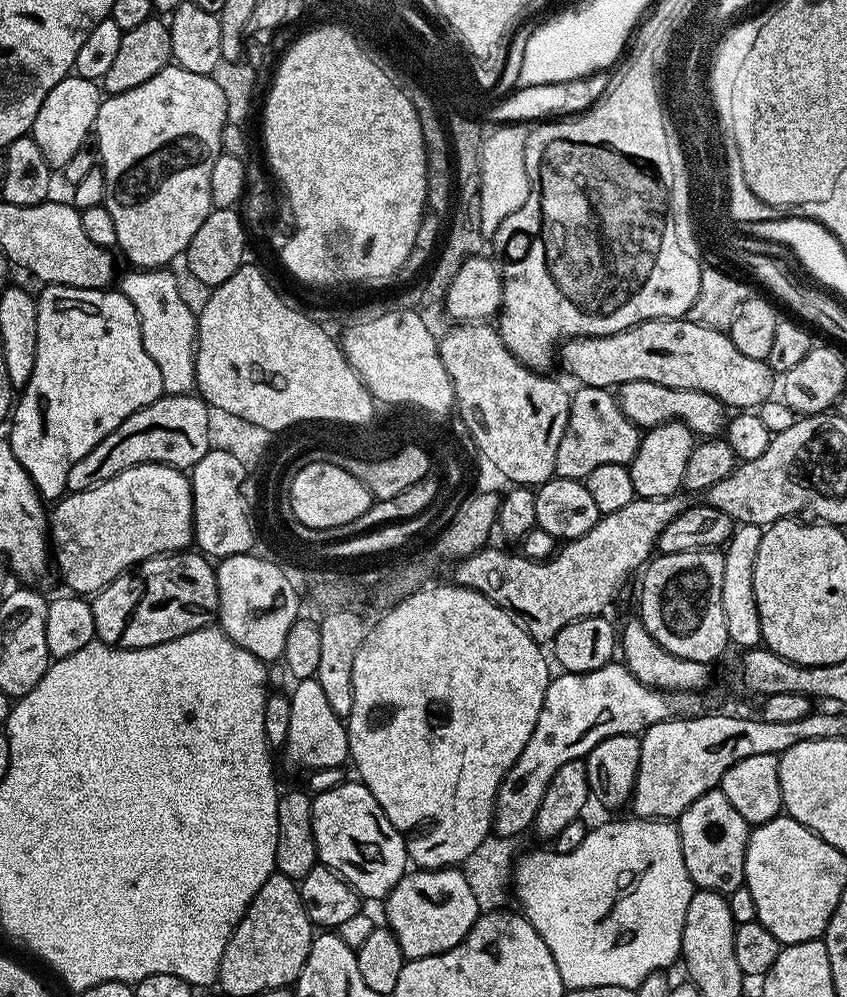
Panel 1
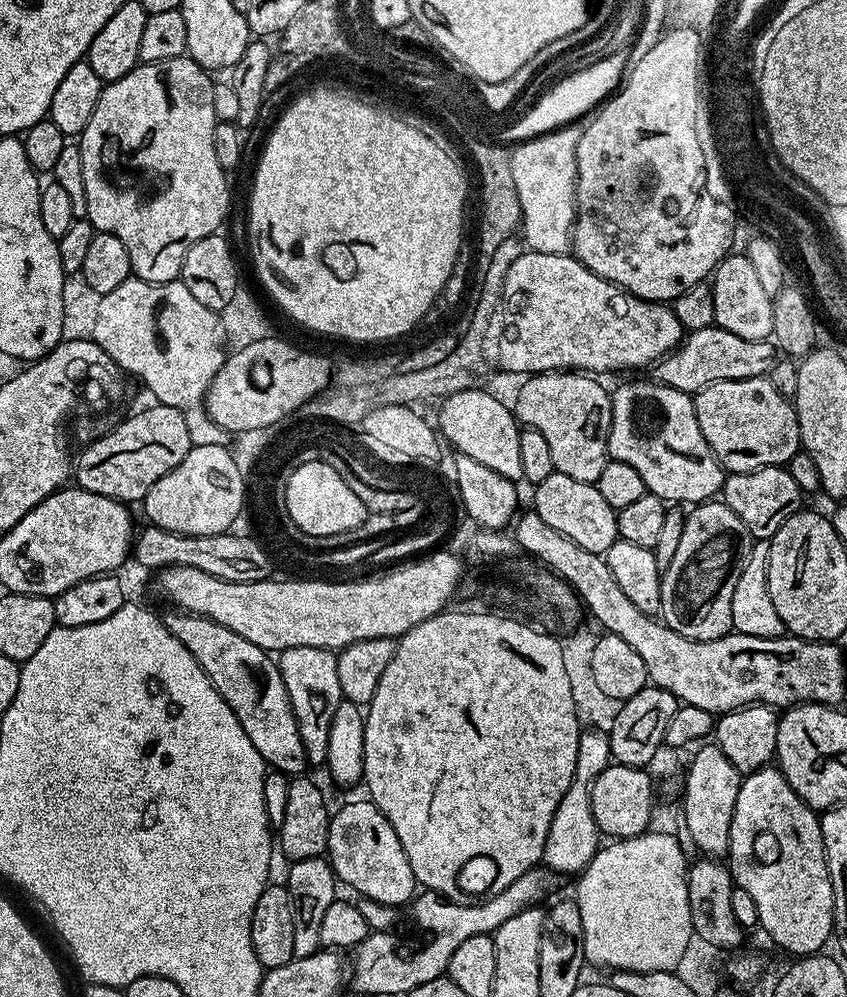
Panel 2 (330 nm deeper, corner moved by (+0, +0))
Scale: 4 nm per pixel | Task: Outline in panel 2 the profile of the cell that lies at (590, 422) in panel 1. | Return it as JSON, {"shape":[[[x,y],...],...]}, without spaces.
{"shape":[[[648,378],[620,384],[616,389],[613,387],[610,395],[612,417],[608,435],[608,455],[618,462],[626,462],[626,466],[634,466],[634,470],[642,474],[642,482],[647,491],[653,492],[665,502],[695,506],[711,501],[715,497],[712,495],[715,492],[717,495],[723,489],[725,470],[712,453],[712,447],[706,442],[706,438],[702,438],[702,430],[698,426],[696,401],[689,393],[679,392],[665,384],[657,384],[655,379]]]}

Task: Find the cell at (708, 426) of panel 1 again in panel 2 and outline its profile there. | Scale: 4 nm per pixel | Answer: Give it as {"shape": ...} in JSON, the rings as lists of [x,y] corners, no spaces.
{"shape":[[[764,376],[730,382],[714,382],[695,393],[694,399],[702,438],[706,438],[706,442],[712,447],[712,453],[718,458],[725,473],[753,472],[766,466],[775,468],[787,466],[794,458],[794,454],[801,451],[799,424],[793,401],[787,396],[778,394],[778,390],[774,390],[774,386]]]}

